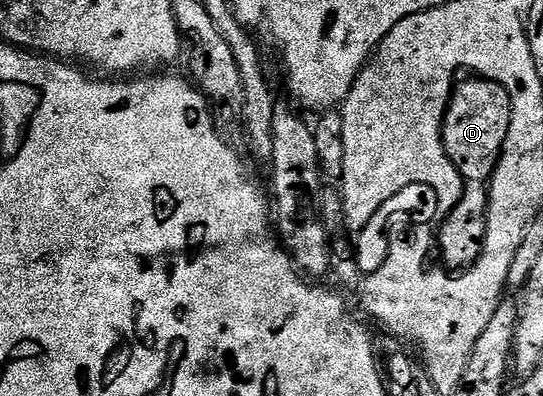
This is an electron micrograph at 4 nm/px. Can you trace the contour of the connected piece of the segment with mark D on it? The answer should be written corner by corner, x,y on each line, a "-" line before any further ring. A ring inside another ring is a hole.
469,77
455,86
453,97
444,121
444,149
468,182
455,208
442,220
437,235
437,245
443,255
444,266
451,271
464,271
481,257
482,243
486,237
486,215
489,207
488,182
504,149
507,131
510,129
510,97
503,86
485,78

